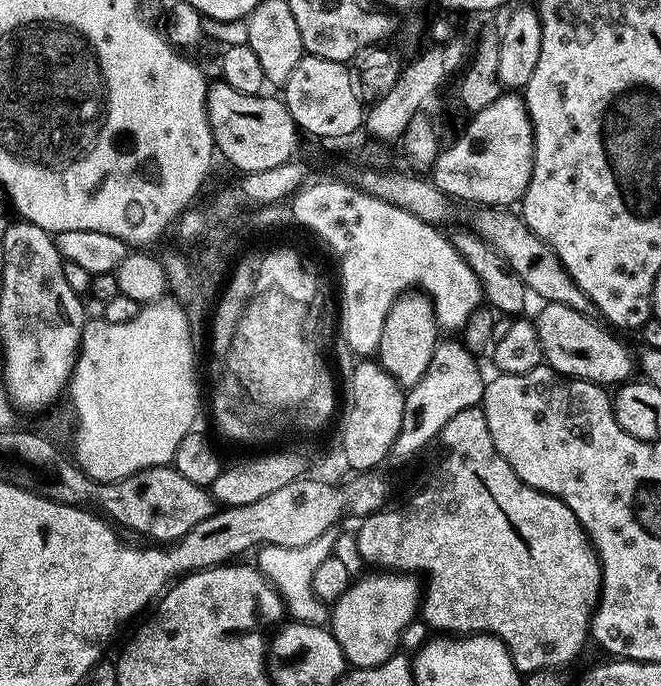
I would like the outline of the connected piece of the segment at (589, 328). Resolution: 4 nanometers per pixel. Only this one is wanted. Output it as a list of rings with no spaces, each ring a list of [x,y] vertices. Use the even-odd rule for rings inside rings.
[[[561,304],[543,305],[537,316],[534,316],[536,333],[544,351],[547,367],[553,372],[574,380],[590,380],[601,386],[619,386],[629,379],[634,372],[634,356],[611,331],[603,332],[593,317]]]

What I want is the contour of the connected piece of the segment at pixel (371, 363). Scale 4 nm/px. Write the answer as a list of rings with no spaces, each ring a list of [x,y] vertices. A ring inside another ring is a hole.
[[[364,358],[357,364],[348,380],[348,393],[342,396],[344,421],[340,424],[339,451],[349,462],[349,469],[364,474],[379,469],[376,467],[389,459],[402,426],[406,392],[375,359]]]

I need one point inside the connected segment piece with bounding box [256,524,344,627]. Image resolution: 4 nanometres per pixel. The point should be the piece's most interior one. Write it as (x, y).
(290, 570)

